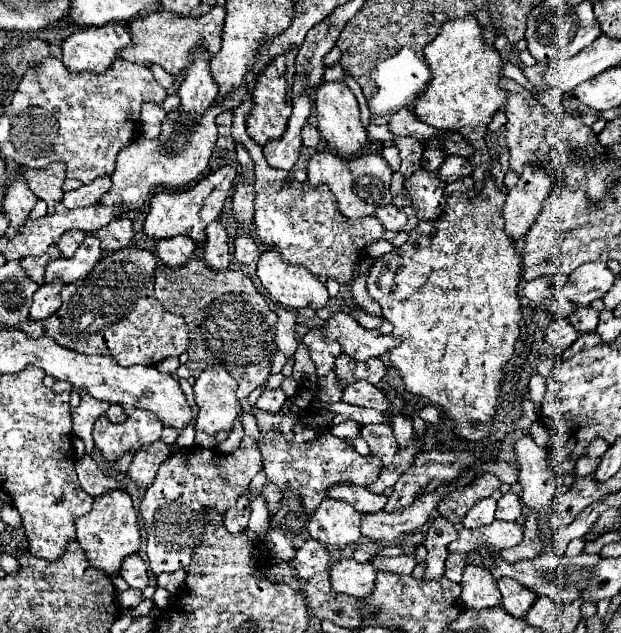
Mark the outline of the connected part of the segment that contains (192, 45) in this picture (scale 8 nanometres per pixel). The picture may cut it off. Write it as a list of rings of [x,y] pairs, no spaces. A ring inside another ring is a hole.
[[[214,6],[212,12],[198,16],[198,18],[182,18],[168,10],[156,10],[148,16],[136,18],[130,24],[134,44],[130,48],[124,48],[124,52],[120,52],[120,58],[130,60],[130,62],[140,62],[140,64],[144,64],[144,62],[160,64],[168,74],[178,76],[180,72],[184,72],[190,66],[192,56],[198,48],[204,48],[210,56],[216,56],[220,52],[224,14],[226,12],[222,6]]]

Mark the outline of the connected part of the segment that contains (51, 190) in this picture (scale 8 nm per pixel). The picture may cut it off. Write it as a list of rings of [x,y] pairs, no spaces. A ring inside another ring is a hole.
[[[52,162],[46,168],[30,168],[26,170],[24,178],[30,190],[36,194],[36,198],[48,204],[48,214],[50,214],[54,204],[60,202],[64,196],[62,184],[66,180],[66,166],[62,162]]]

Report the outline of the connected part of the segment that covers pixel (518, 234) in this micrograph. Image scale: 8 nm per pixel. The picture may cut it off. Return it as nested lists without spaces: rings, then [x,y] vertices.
[[[526,166],[518,184],[508,190],[504,204],[506,234],[516,246],[522,246],[526,232],[534,224],[536,216],[542,212],[546,198],[554,188],[554,178],[548,170],[540,166]]]

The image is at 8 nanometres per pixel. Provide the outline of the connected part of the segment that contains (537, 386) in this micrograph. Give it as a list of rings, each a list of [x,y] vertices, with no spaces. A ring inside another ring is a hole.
[[[534,374],[534,376],[530,378],[530,384],[528,384],[528,394],[530,394],[532,402],[534,402],[534,410],[536,410],[536,412],[538,412],[538,408],[540,408],[542,398],[544,398],[544,392],[546,392],[544,378],[542,378],[540,374]]]

